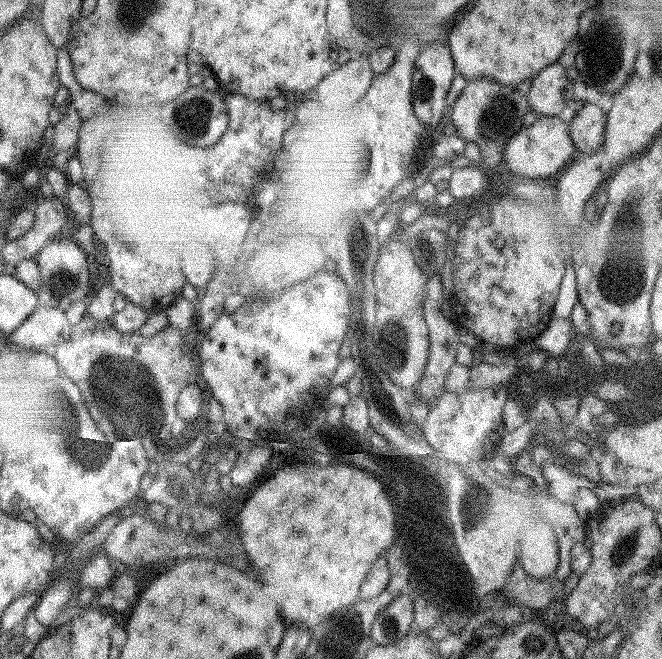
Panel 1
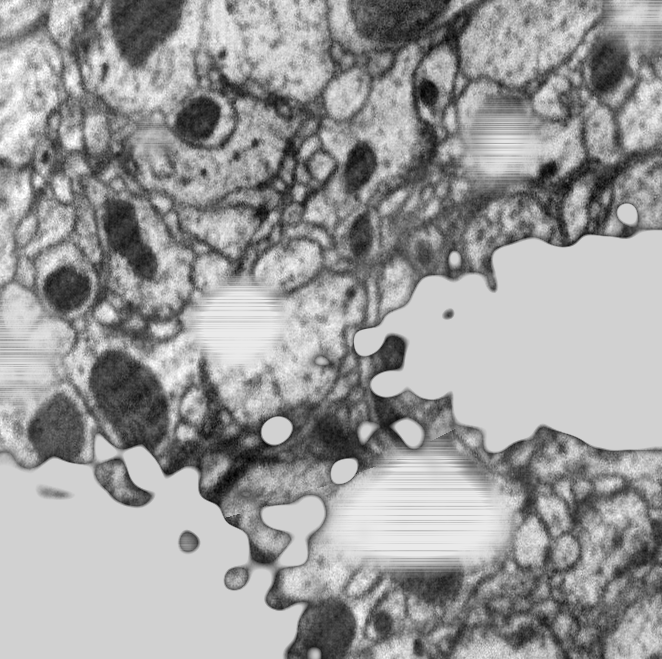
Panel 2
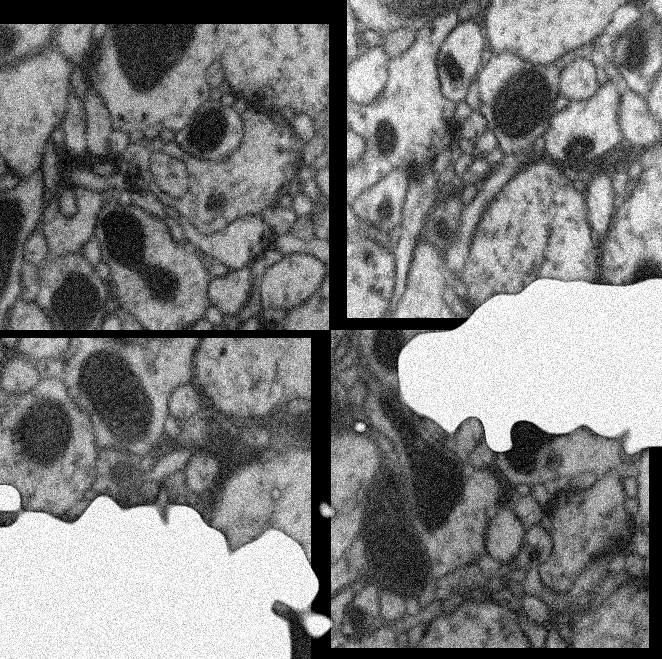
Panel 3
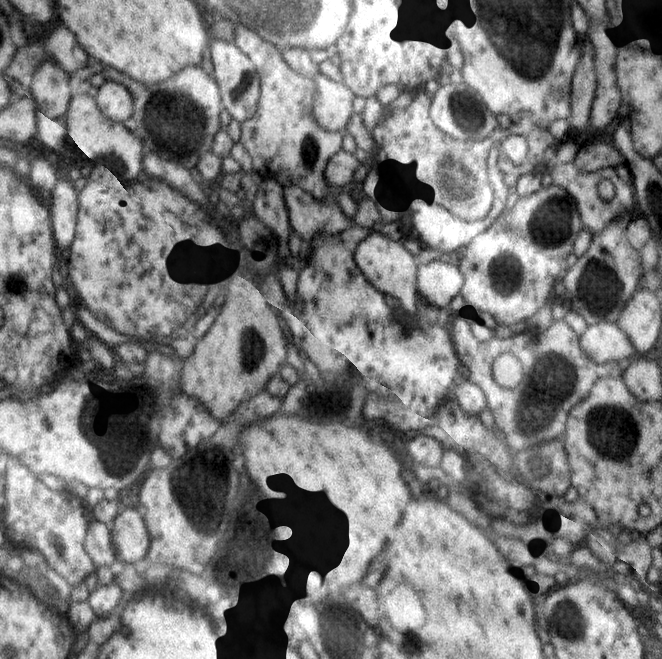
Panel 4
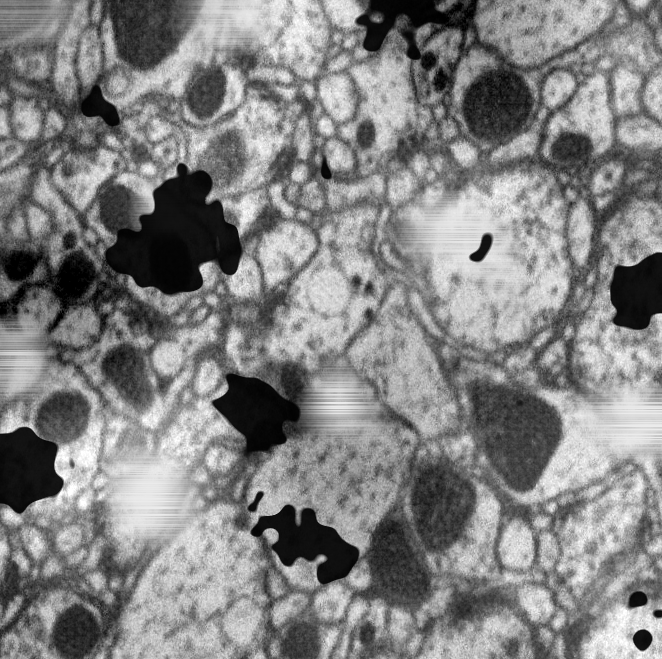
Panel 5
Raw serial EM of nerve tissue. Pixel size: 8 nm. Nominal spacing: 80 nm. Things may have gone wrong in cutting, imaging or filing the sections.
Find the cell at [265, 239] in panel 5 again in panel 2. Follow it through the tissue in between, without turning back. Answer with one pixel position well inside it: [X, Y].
[290, 265]

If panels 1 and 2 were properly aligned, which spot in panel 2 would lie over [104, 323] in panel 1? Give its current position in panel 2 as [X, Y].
[110, 330]

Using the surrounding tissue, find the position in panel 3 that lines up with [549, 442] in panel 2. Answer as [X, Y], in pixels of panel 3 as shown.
[524, 436]

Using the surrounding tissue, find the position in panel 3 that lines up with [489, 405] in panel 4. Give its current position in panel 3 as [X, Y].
[166, 401]

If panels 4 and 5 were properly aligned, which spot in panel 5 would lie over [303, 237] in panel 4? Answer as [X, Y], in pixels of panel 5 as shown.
[373, 225]

